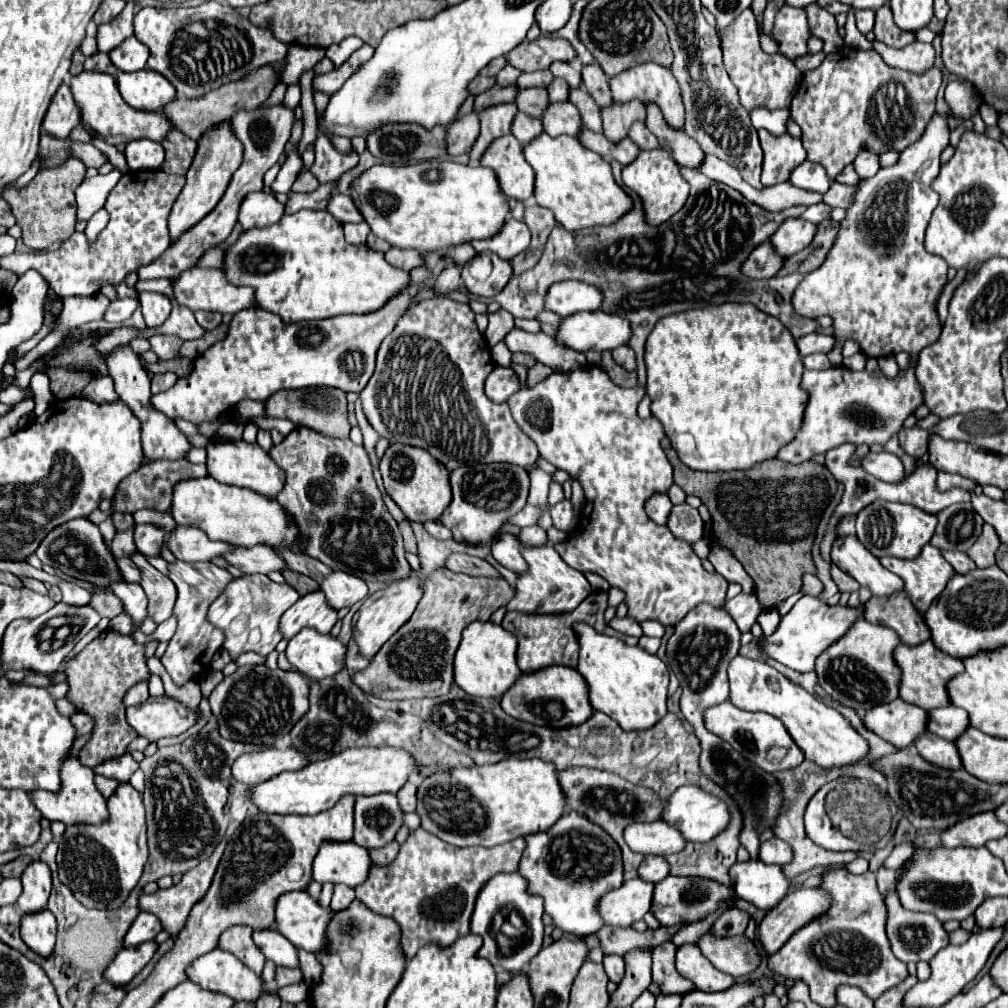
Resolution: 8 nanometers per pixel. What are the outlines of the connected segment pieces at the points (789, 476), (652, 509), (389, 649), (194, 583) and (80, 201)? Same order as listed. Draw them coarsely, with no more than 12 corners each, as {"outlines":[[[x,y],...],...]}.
{"outlines":[[[661,447],[709,507],[765,609],[817,573],[837,491],[825,465],[767,459],[707,473]],[[653,495],[645,503],[657,525],[667,525],[673,503],[667,495]],[[439,567],[403,627],[353,675],[381,699],[447,695],[471,621],[515,591]],[[177,561],[177,631],[161,657],[173,683],[207,671],[223,633],[207,607],[233,577]],[[123,173],[87,177],[75,191],[77,221],[89,221]]]}

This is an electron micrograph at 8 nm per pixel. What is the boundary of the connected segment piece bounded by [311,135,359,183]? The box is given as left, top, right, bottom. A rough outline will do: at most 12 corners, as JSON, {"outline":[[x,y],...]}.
{"outline":[[325,135],[315,141],[311,173],[319,183],[339,179],[359,155],[341,153]]}

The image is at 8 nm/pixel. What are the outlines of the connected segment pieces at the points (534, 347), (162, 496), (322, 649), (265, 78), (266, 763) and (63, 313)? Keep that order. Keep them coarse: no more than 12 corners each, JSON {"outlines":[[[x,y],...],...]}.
{"outlines":[[[513,327],[503,341],[511,353],[529,353],[553,371],[587,365],[585,353],[545,333]],[[187,459],[153,461],[123,479],[111,513],[169,511],[173,487],[205,477]],[[307,627],[289,639],[293,669],[319,681],[343,667],[339,639]],[[265,65],[199,99],[177,97],[165,113],[197,141],[207,129],[251,111],[271,95]],[[293,747],[245,753],[231,767],[239,783],[263,783],[309,759]],[[61,299],[55,330],[16,361],[16,370],[59,345],[71,327],[103,319],[109,299]]]}

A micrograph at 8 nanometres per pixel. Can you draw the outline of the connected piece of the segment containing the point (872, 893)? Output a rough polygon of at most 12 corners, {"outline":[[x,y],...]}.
{"outline":[[823,871],[827,915],[795,931],[769,969],[811,1001],[871,999],[907,965],[887,943],[875,873]]}

